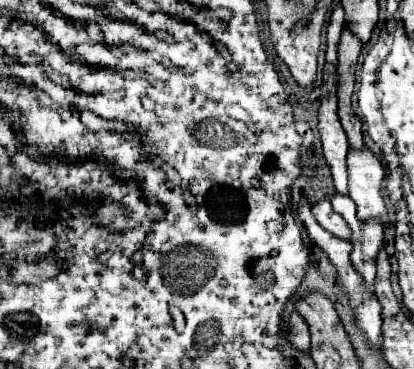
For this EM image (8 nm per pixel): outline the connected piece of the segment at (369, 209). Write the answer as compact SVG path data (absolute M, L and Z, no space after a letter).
M363 148L361 152L349 150L347 154L349 168L349 198L357 204L359 220L387 220L387 206L381 192L385 170L381 162Z

